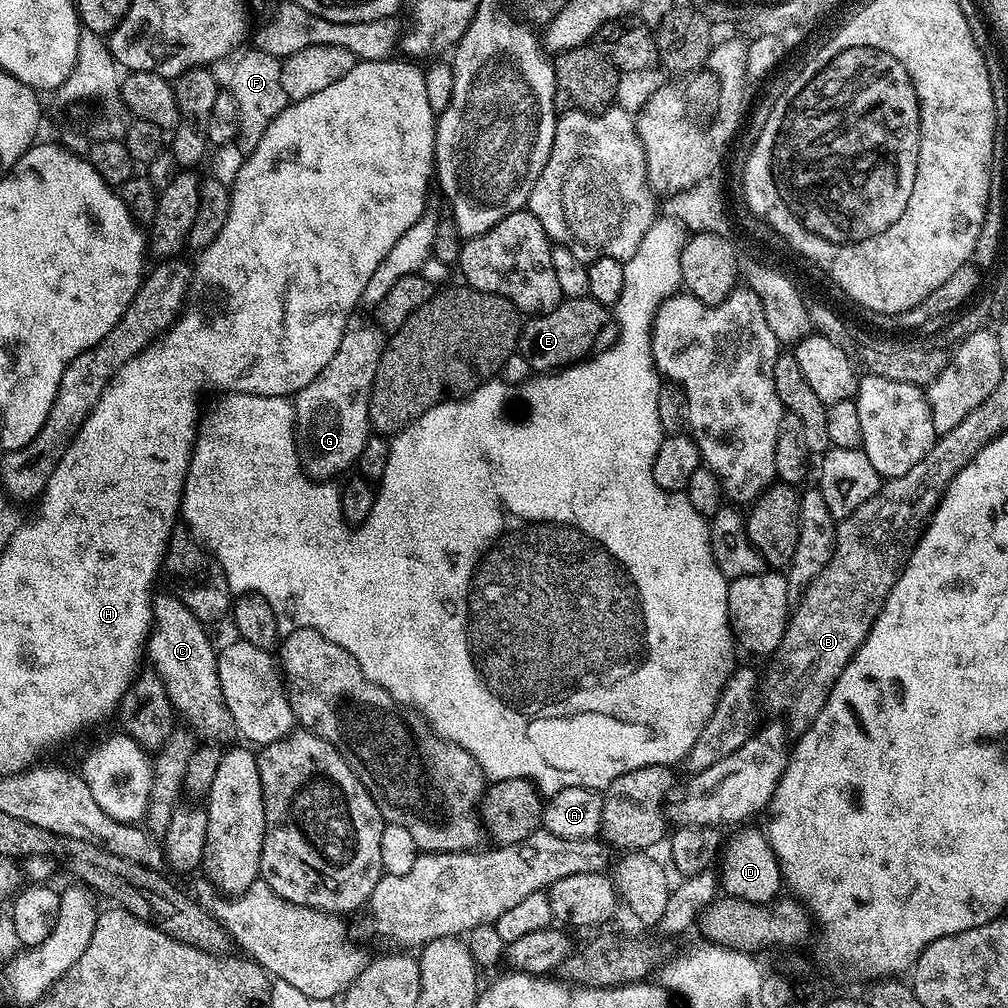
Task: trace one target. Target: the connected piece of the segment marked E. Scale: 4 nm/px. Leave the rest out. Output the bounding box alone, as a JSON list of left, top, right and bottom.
[518,296,618,374]

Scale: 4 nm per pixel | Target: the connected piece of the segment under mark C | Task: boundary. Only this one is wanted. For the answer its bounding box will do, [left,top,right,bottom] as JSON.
[150,598,232,738]

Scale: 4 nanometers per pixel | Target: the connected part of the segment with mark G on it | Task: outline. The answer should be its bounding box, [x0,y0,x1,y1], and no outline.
[294,326,386,482]

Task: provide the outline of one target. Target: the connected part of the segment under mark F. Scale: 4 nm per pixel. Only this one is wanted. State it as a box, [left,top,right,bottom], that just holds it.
[230,50,290,154]

